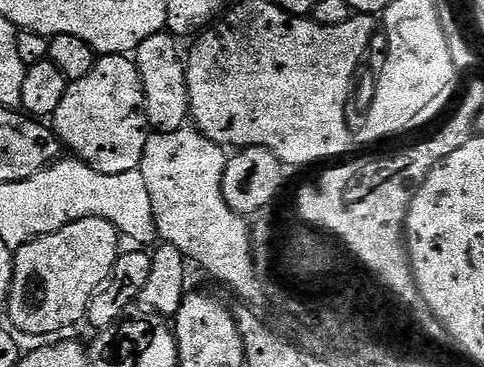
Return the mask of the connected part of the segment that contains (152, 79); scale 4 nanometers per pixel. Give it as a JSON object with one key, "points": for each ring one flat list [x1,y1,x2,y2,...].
{"points":[[163,31,144,39,132,54,132,60,144,87,146,119,151,130,167,133,183,128,190,117,190,96,186,82,186,63,178,54,179,42,169,32]]}

